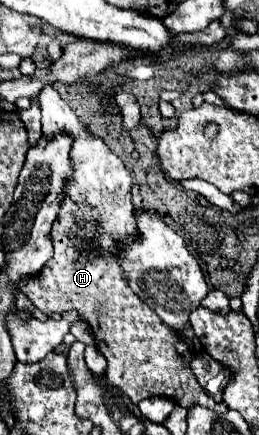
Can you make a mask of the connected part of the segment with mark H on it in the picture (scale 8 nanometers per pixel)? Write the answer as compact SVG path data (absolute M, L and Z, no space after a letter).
M45 86L37 98L41 102L45 140L53 140L59 132L67 132L73 138L69 152L73 176L65 184L63 204L51 230L55 254L43 266L39 278L21 284L23 294L49 316L77 310L93 330L97 348L107 360L109 382L127 394L133 404L151 396L167 396L181 408L199 404L213 412L227 412L227 404L211 400L195 380L191 372L195 354L189 344L179 332L167 328L167 324L163 324L129 288L129 280L121 266L121 250L123 244L131 244L137 232L131 204L131 172L99 136L85 128L53 86Z

